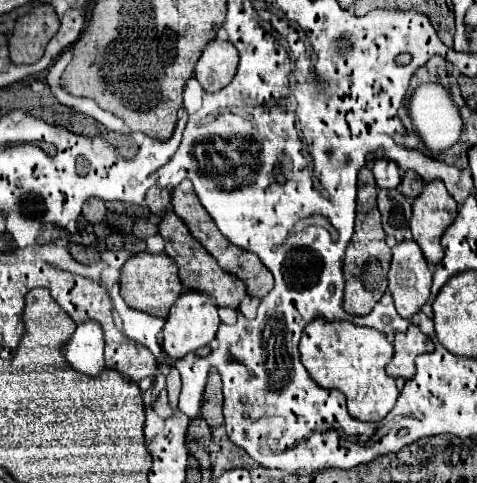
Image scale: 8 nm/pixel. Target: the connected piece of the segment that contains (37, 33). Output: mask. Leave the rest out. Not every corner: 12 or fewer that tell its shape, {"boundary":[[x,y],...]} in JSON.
{"boundary":[[49,3],[17,19],[13,63],[35,63],[59,29]]}

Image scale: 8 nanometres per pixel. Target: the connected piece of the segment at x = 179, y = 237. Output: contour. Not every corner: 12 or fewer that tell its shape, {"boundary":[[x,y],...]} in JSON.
{"boundary":[[183,221],[159,223],[165,253],[183,287],[239,307],[245,283],[219,267]]}

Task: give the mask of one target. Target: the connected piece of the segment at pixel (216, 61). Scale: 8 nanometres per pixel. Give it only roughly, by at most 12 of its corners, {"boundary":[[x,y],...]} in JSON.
{"boundary":[[213,39],[203,49],[195,77],[213,93],[229,85],[239,51]]}

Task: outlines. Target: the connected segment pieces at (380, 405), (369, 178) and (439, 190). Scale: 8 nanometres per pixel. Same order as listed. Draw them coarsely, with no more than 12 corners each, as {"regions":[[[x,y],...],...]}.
{"regions":[[[315,317],[301,361],[381,421],[399,397],[385,373],[393,343],[377,329]],[[369,167],[359,171],[345,311],[367,315],[387,289],[391,249]],[[443,181],[425,183],[411,233],[429,263],[443,257],[441,235],[457,217]]]}

